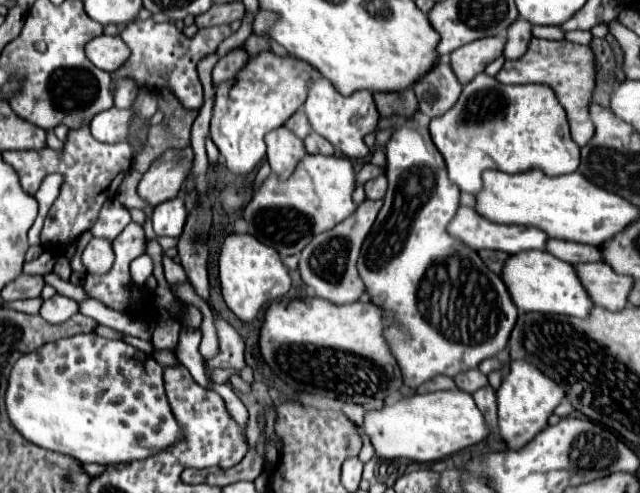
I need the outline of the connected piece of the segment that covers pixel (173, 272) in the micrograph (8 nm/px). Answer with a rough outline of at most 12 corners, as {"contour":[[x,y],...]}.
{"contour":[[163,257],[165,279],[171,285],[185,283],[183,267]]}

